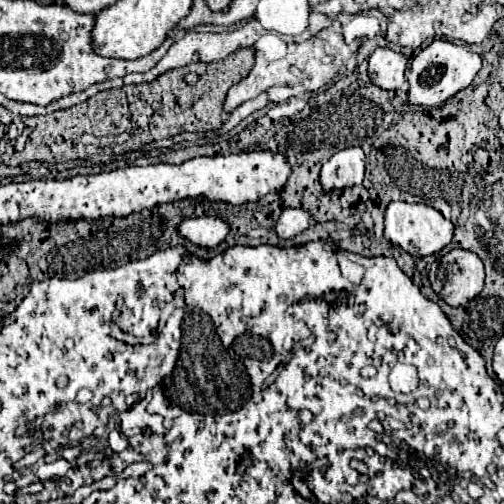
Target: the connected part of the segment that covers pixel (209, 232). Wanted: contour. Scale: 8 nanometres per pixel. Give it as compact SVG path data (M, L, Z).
M192 217L180 225L180 235L190 239L194 245L212 249L226 239L230 227L218 217Z

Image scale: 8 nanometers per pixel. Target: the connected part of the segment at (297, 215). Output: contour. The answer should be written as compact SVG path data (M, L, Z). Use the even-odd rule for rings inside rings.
M284 209L280 219L276 221L276 233L282 239L292 239L306 227L310 227L310 213L306 213L304 209Z

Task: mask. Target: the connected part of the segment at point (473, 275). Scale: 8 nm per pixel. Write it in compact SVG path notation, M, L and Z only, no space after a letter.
M452 249L430 265L428 279L440 299L452 307L464 307L484 287L484 265L476 253Z

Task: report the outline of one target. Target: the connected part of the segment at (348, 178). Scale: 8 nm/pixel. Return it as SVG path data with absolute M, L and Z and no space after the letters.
M348 147L332 155L320 171L320 185L324 191L346 189L362 183L364 177L364 151L362 147Z

